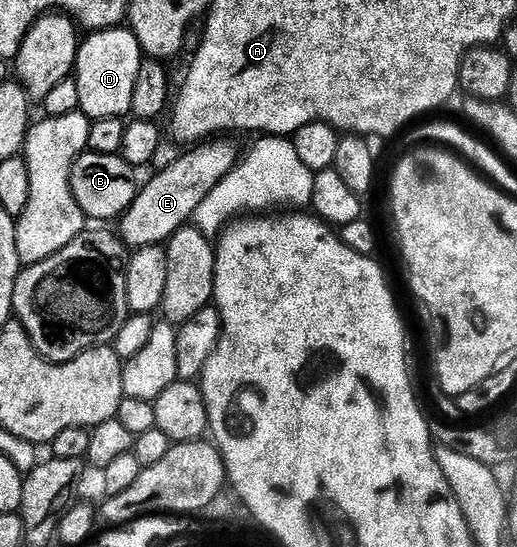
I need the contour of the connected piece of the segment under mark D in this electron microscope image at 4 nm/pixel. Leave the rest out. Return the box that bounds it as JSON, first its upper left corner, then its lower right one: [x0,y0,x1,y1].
[76,29,143,120]

